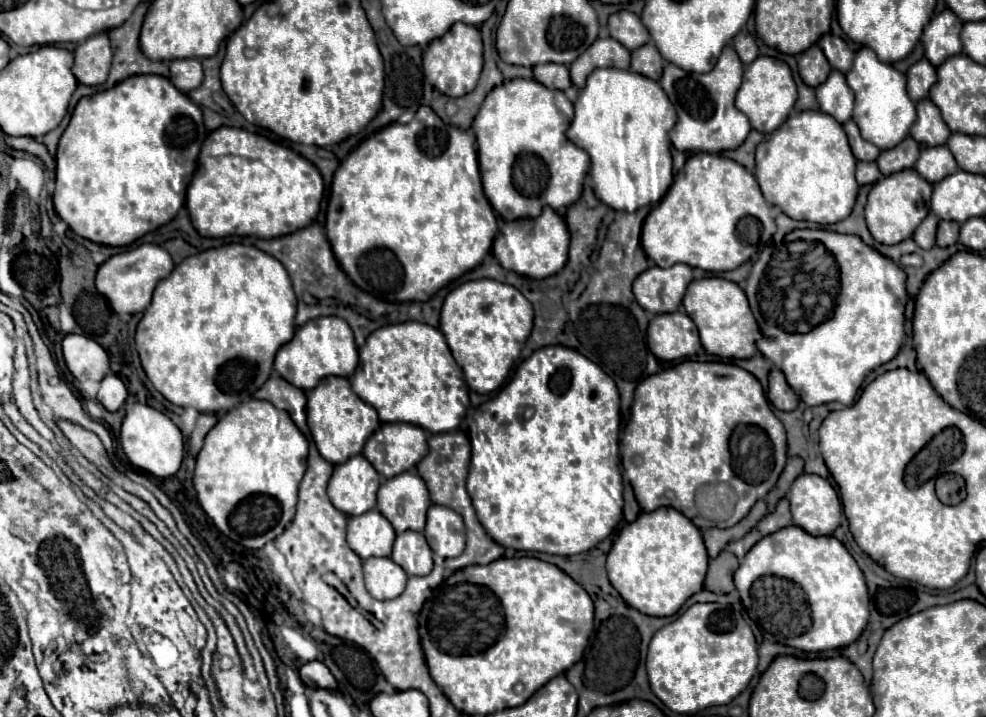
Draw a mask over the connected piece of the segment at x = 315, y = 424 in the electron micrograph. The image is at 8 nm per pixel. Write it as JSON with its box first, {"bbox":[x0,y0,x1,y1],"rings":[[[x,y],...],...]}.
{"bbox":[308,377,380,463],"rings":[[[326,377],[308,395],[308,427],[320,455],[330,463],[344,463],[348,457],[362,453],[366,439],[380,427],[376,409],[364,403],[350,389],[346,377]]]}

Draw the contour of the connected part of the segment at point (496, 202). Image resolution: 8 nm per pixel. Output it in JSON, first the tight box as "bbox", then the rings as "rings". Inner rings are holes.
{"bbox":[472,79,590,219],"rings":[[[510,79],[494,87],[472,125],[478,141],[478,161],[484,193],[492,207],[506,219],[538,217],[542,207],[564,211],[582,191],[590,157],[566,139],[574,109],[558,89],[548,89],[534,79]]]}

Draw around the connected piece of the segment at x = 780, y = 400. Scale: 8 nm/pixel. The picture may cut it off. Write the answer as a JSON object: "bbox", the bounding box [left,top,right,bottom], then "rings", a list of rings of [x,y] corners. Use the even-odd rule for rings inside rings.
{"bbox":[768,367,798,411],"rings":[[[776,367],[768,375],[768,399],[780,411],[794,411],[798,407],[796,393],[788,385],[784,373]]]}

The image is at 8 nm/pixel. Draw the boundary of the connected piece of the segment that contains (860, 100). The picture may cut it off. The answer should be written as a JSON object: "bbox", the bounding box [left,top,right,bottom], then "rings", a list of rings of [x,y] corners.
{"bbox":[846,47,916,149],"rings":[[[862,47],[855,53],[852,69],[846,73],[846,81],[856,95],[852,119],[860,127],[862,137],[872,141],[878,149],[896,147],[908,135],[910,125],[916,119],[916,107],[906,93],[906,77],[892,65],[882,63],[872,49]]]}

